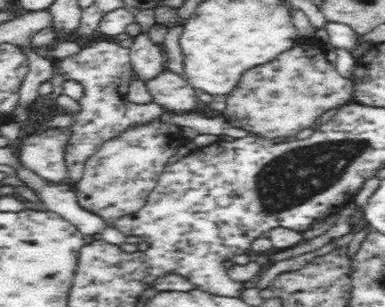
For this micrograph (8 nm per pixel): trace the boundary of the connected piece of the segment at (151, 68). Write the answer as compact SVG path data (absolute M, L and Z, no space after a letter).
M140 32L133 37L129 49L131 50L131 66L142 80L150 80L164 70L166 53L152 42L147 33Z

